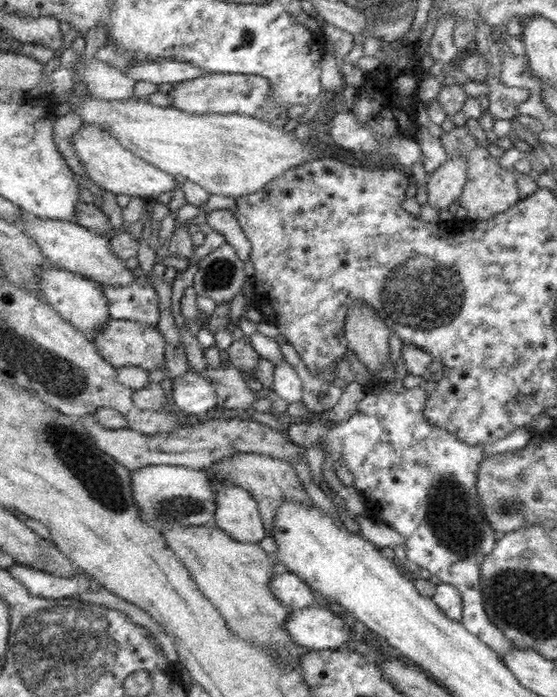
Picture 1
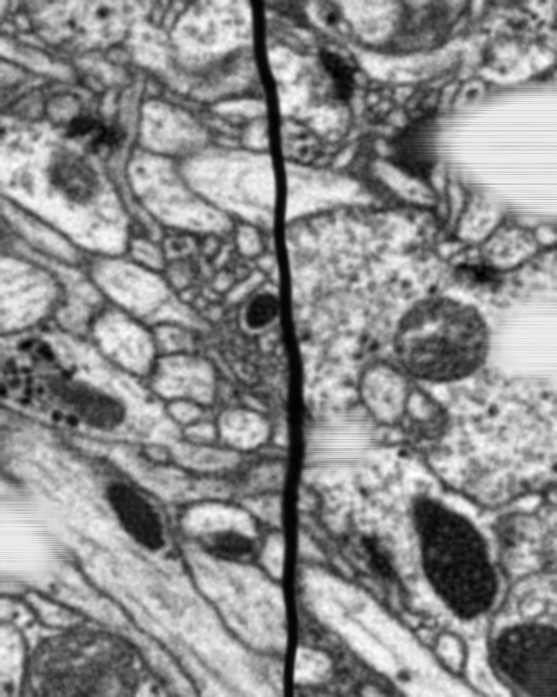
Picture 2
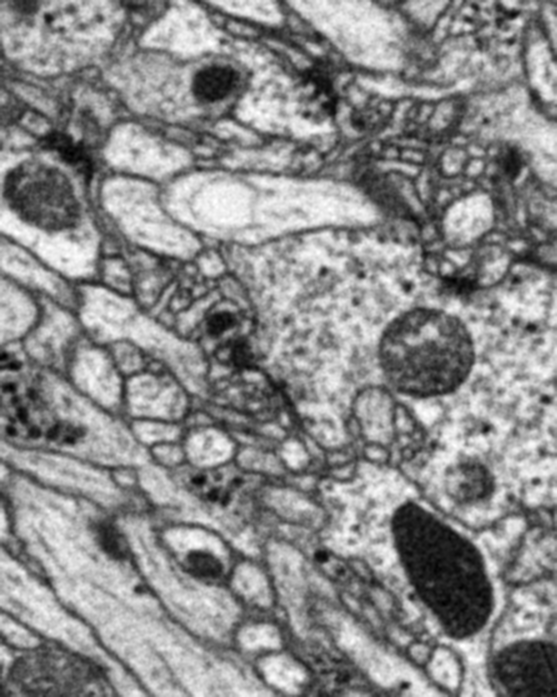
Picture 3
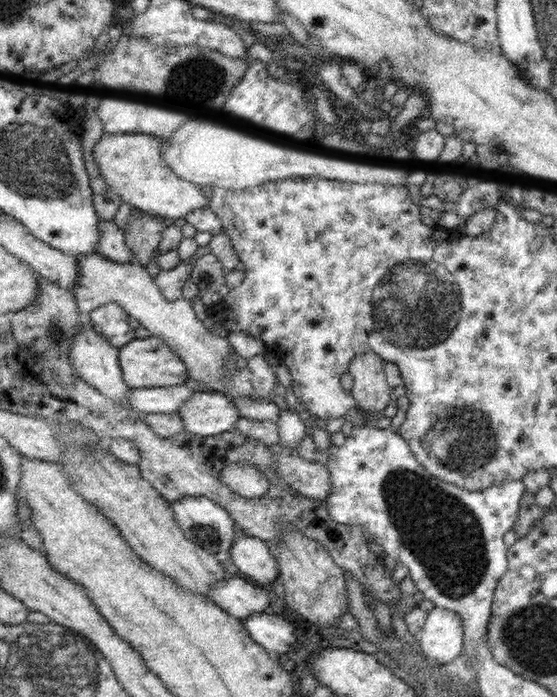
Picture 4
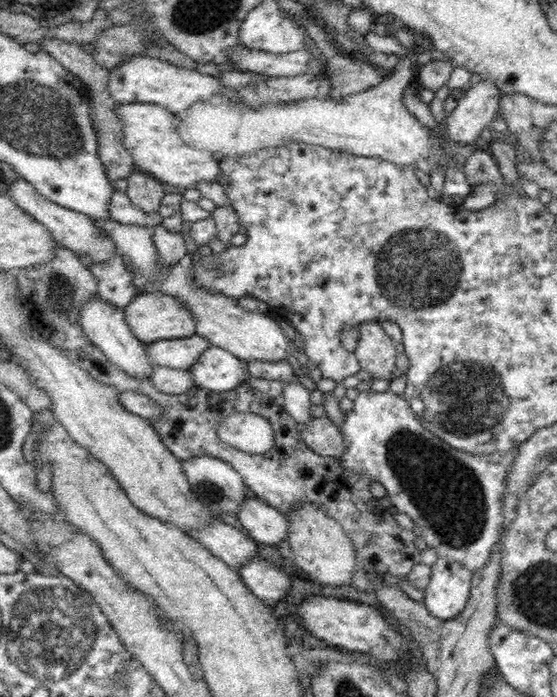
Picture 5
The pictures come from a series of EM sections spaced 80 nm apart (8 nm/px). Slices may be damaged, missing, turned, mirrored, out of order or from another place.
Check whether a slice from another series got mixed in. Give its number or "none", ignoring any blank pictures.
none

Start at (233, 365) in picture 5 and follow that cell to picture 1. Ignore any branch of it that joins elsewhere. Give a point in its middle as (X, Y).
(196, 394)

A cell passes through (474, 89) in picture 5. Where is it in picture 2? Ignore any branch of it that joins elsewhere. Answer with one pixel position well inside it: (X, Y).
(486, 208)

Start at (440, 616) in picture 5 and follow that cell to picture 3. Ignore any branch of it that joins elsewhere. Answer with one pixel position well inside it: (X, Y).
(445, 668)

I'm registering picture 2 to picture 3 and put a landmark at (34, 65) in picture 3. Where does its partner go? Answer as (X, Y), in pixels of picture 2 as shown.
(68, 44)

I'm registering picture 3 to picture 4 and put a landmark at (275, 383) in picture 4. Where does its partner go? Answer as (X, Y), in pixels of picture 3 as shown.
(285, 420)

